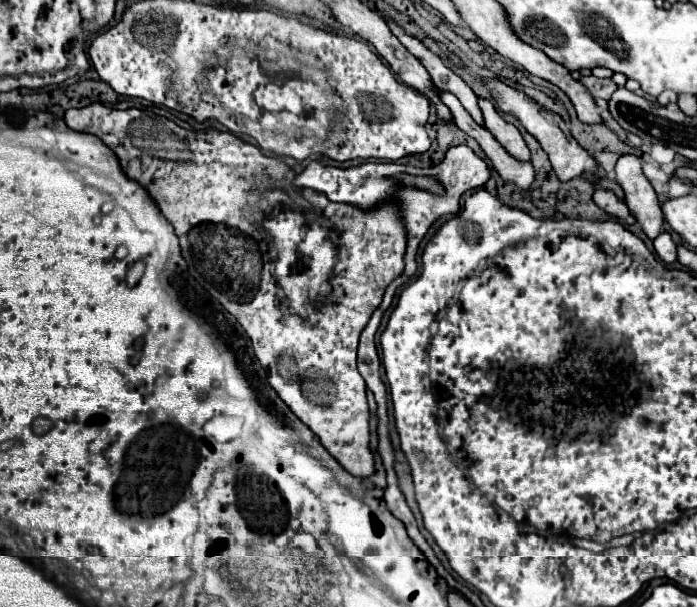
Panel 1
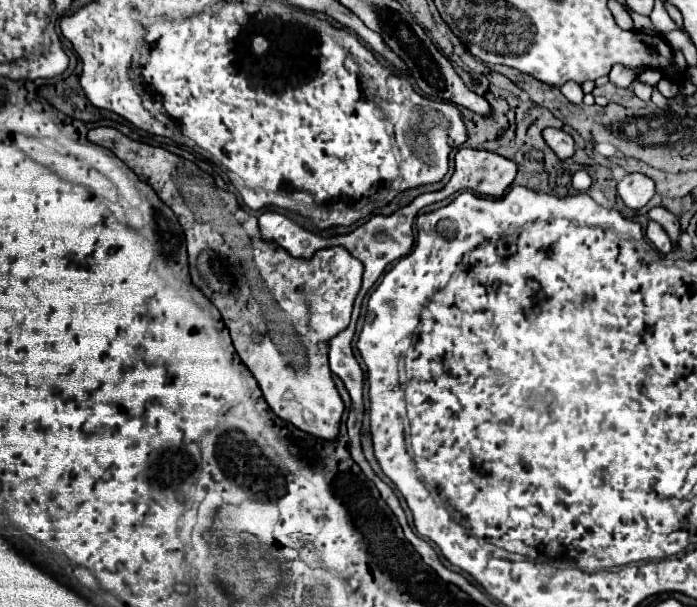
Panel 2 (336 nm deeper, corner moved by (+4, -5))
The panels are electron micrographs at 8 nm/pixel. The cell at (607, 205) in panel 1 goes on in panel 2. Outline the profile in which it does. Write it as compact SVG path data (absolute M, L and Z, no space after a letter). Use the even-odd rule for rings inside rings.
M626 174L616 188L630 210L640 210L654 196L654 182L644 174Z

